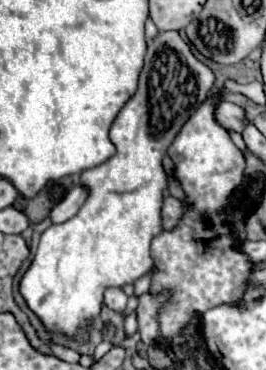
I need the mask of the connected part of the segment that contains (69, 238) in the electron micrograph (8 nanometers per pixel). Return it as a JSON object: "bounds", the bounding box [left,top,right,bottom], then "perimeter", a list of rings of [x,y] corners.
{"bounds":[19,32,215,342],"perimeter":[[[159,32],[159,36],[149,42],[145,68],[139,78],[139,88],[135,96],[123,106],[111,126],[111,142],[115,144],[117,154],[111,156],[107,162],[81,174],[81,184],[89,188],[85,204],[71,220],[63,224],[51,224],[41,234],[39,248],[31,260],[31,266],[19,280],[21,296],[25,298],[29,310],[41,320],[47,332],[69,336],[75,342],[85,342],[89,338],[87,328],[101,312],[103,292],[111,286],[131,284],[151,270],[151,240],[153,236],[157,236],[157,232],[163,230],[161,204],[163,190],[167,190],[169,182],[161,160],[181,126],[205,102],[207,92],[213,84],[215,74],[191,54],[179,32]]]}

